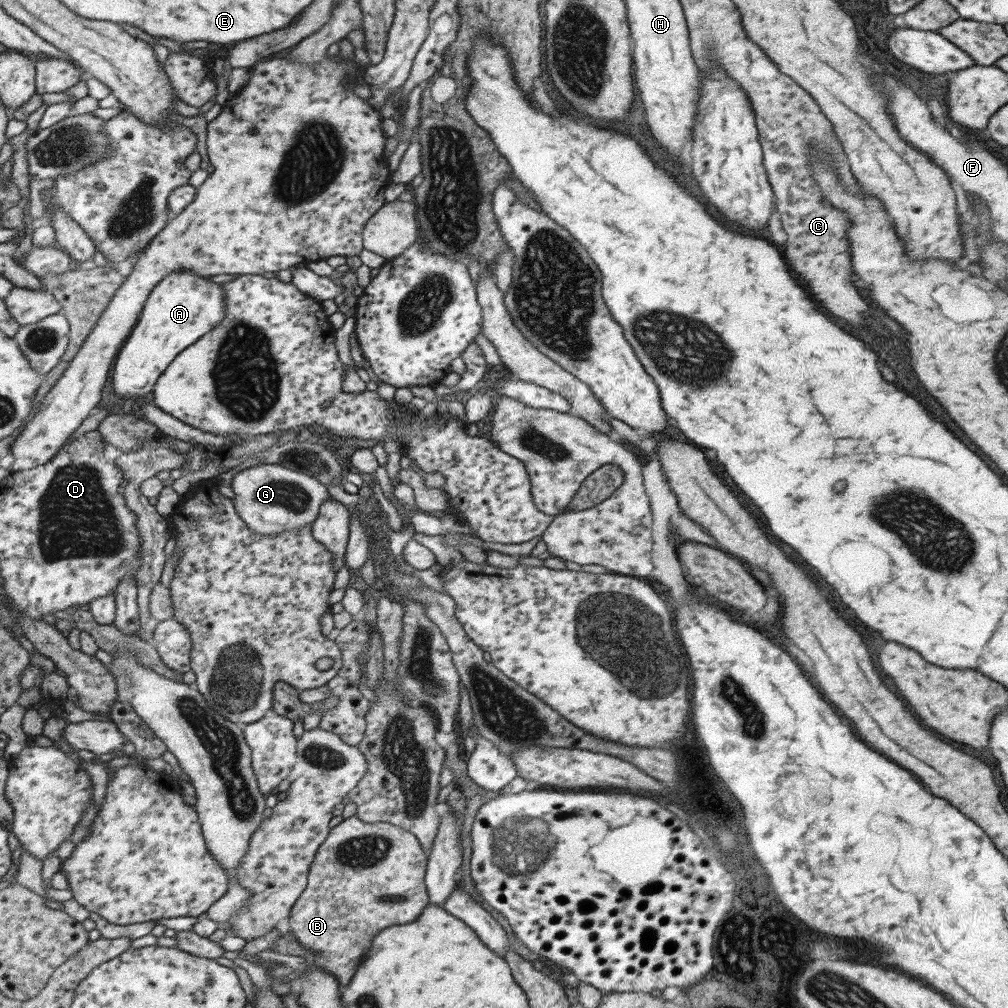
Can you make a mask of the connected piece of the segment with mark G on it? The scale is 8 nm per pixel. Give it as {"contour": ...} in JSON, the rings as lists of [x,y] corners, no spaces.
{"contour":[[[259,463],[232,476],[233,498],[231,500],[235,512],[239,514],[239,518],[249,530],[263,536],[275,536],[279,532],[303,528],[315,520],[319,506],[330,498],[326,488],[320,483],[317,478],[307,476],[303,472],[278,464]]]}

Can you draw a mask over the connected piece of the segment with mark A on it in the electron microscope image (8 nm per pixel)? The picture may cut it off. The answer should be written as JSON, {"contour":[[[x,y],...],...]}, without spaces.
{"contour":[[[189,269],[171,271],[166,277],[161,278],[161,281],[155,284],[155,287],[147,295],[137,321],[123,341],[123,347],[120,347],[119,354],[115,358],[116,364],[113,364],[113,373],[111,374],[111,385],[115,395],[124,401],[130,398],[141,401],[147,393],[152,392],[156,379],[176,356],[203,334],[215,328],[223,318],[225,318],[223,283],[211,282],[209,277],[197,275]]]}

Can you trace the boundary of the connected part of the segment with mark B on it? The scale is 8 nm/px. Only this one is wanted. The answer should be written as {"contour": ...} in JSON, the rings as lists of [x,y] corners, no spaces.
{"contour":[[[357,815],[350,816],[349,818],[342,819],[340,823],[337,823],[333,828],[328,830],[328,834],[325,841],[319,846],[311,865],[309,866],[306,886],[303,893],[297,898],[294,906],[291,907],[288,918],[284,921],[284,927],[287,931],[291,932],[291,935],[295,937],[295,941],[303,947],[307,947],[309,951],[313,951],[313,962],[322,970],[322,972],[328,972],[332,976],[335,976],[337,983],[345,985],[353,977],[355,966],[359,964],[359,960],[363,958],[363,954],[367,952],[367,946],[371,944],[371,938],[381,930],[381,928],[387,928],[393,924],[393,920],[397,920],[397,924],[407,924],[407,922],[413,922],[421,910],[428,906],[428,895],[426,894],[426,888],[424,884],[424,874],[426,870],[426,856],[427,853],[423,852],[423,849],[418,844],[418,841],[409,832],[402,830],[398,826],[392,825],[387,822],[373,822],[365,823]]]}

